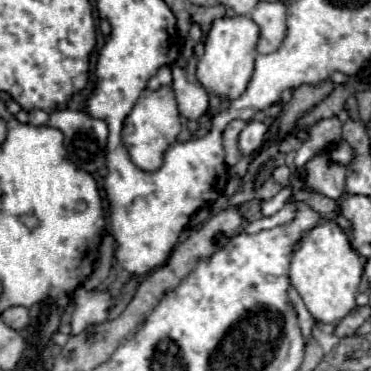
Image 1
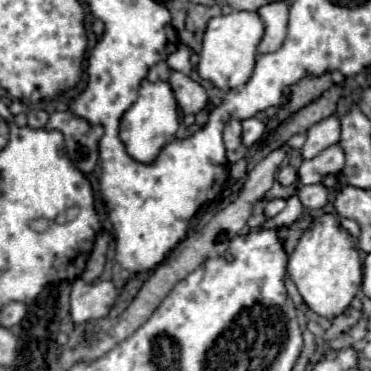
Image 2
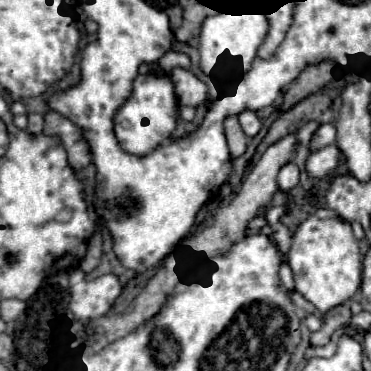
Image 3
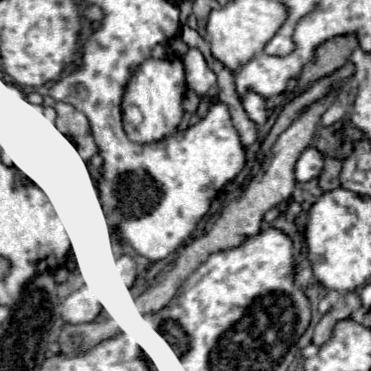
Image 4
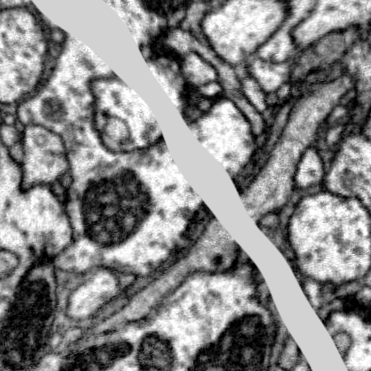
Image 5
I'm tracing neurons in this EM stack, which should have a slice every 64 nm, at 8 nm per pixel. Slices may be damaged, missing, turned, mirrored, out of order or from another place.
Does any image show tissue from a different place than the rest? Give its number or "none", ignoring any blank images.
none

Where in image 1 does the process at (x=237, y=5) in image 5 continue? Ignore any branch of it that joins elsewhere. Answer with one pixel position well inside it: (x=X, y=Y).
(x=229, y=59)

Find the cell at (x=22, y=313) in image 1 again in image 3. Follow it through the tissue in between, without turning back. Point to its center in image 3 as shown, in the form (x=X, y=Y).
(x=9, y=311)

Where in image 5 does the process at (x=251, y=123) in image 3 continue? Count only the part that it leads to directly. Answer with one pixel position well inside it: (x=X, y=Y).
(x=255, y=95)

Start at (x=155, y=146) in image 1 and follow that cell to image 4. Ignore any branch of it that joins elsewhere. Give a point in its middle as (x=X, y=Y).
(x=160, y=90)

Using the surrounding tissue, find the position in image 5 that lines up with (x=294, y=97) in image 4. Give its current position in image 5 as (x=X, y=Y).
(x=293, y=98)

